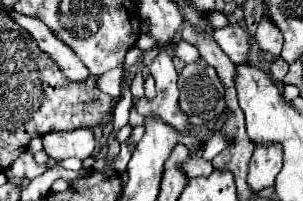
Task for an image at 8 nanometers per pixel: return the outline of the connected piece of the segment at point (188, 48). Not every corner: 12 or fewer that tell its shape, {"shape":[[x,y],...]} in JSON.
{"shape":[[186,40],[176,42],[174,56],[190,64],[200,58],[198,48]]}

